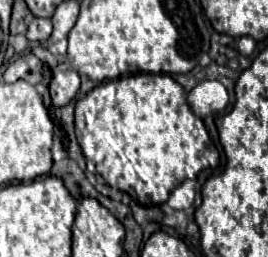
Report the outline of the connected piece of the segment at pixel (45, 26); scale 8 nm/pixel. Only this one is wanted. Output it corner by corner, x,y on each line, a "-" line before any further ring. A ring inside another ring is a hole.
33,19
27,29
27,39
29,41
47,41
53,33
53,23
51,19

